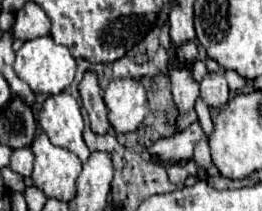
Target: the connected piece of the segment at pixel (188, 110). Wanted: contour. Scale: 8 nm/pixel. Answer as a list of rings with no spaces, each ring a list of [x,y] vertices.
[[[169,48],[169,78],[173,86],[173,100],[179,110],[177,118],[177,130],[187,128],[197,120],[195,114],[195,100],[199,98],[199,82],[193,78],[193,66],[181,62],[177,56],[177,50]]]

